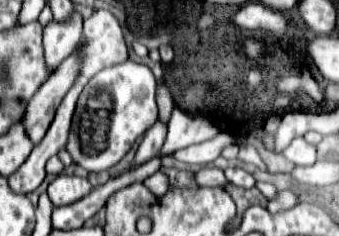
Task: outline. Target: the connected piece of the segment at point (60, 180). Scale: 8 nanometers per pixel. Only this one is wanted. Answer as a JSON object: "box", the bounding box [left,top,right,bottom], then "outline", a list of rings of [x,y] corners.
{"box":[47,175,91,207],"outline":[[[59,175],[47,189],[47,195],[53,203],[53,207],[61,207],[61,205],[71,205],[79,199],[83,199],[87,193],[91,193],[91,183],[83,177],[77,175]]]}

